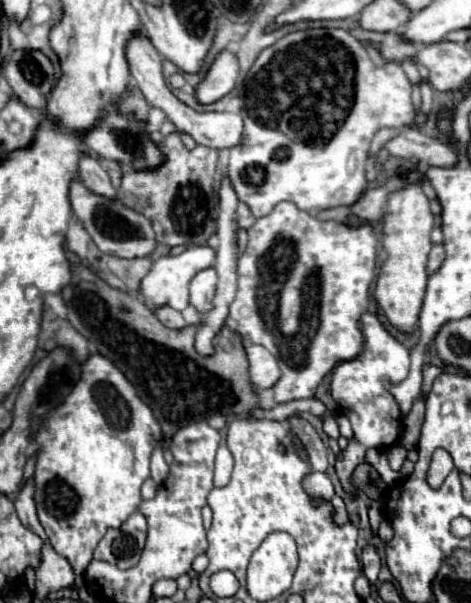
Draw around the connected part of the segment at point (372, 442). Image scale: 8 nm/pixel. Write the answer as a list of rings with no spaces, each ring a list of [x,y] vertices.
[[[374,313],[362,315],[362,333],[364,333],[362,353],[352,361],[342,361],[334,369],[330,385],[332,397],[340,405],[342,413],[350,419],[354,429],[354,441],[346,447],[346,451],[342,451],[342,459],[338,459],[336,463],[338,477],[350,495],[356,495],[356,487],[352,485],[350,475],[354,467],[364,461],[366,449],[390,447],[390,443],[396,443],[400,437],[402,411],[396,399],[384,389],[382,379],[390,379],[392,383],[402,383],[410,371],[410,351],[390,335],[390,331],[380,323],[378,315]]]

